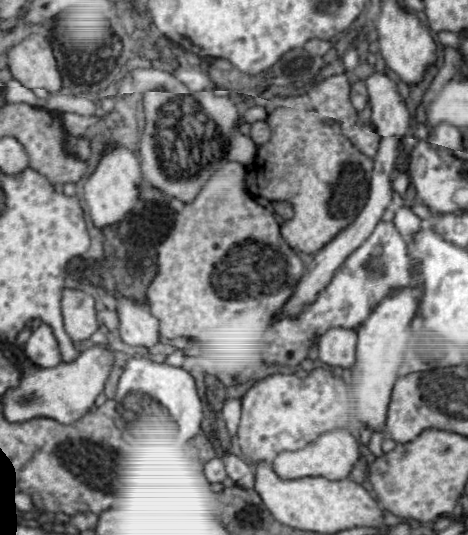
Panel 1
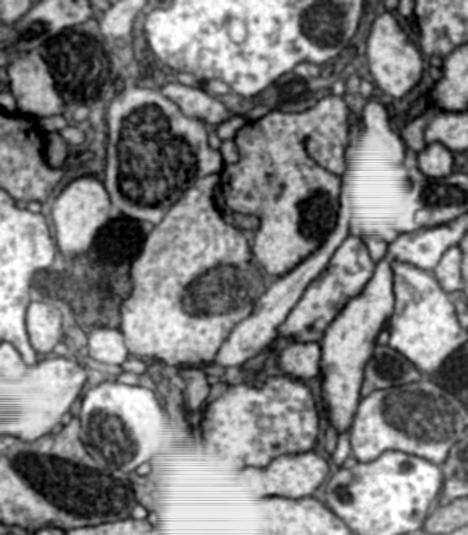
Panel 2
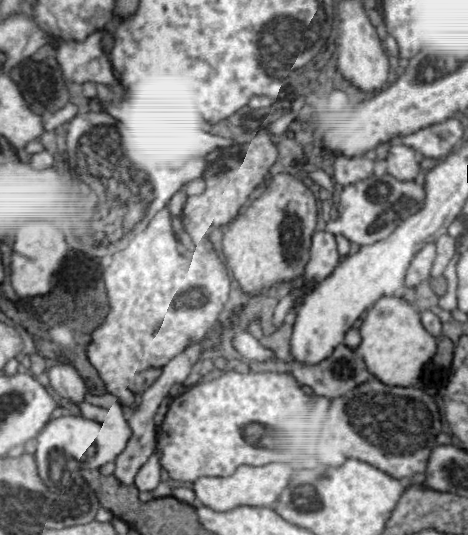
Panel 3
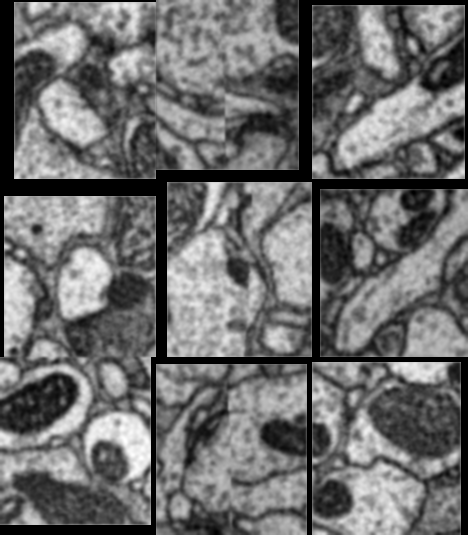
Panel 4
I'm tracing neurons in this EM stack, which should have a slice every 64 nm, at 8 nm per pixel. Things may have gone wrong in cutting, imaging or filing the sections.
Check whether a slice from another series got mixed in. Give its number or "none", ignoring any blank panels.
none

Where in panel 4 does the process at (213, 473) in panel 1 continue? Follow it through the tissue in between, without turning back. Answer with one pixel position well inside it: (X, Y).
(181, 508)

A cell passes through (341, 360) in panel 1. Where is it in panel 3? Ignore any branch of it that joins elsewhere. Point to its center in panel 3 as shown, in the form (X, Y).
(248, 347)

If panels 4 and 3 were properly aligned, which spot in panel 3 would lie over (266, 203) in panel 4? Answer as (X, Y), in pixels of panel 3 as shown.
(228, 201)

